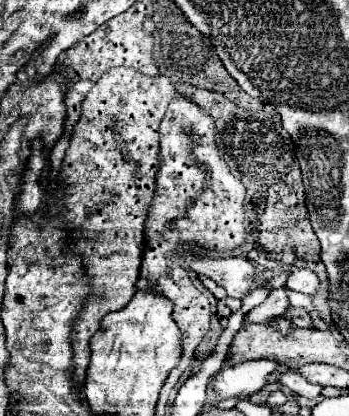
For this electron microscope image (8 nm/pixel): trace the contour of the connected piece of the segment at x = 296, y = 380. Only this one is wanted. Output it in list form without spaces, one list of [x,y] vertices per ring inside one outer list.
[[[289,370],[289,372],[283,374],[281,384],[287,386],[295,396],[303,396],[303,398],[319,398],[321,396],[321,390],[323,390],[321,386],[307,382],[301,374],[297,374],[293,370]]]

